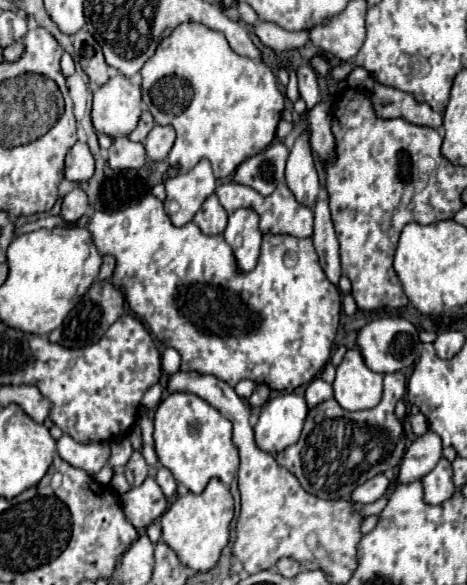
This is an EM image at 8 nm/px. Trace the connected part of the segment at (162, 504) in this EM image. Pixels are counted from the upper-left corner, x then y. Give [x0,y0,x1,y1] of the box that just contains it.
[120,476,168,532]

